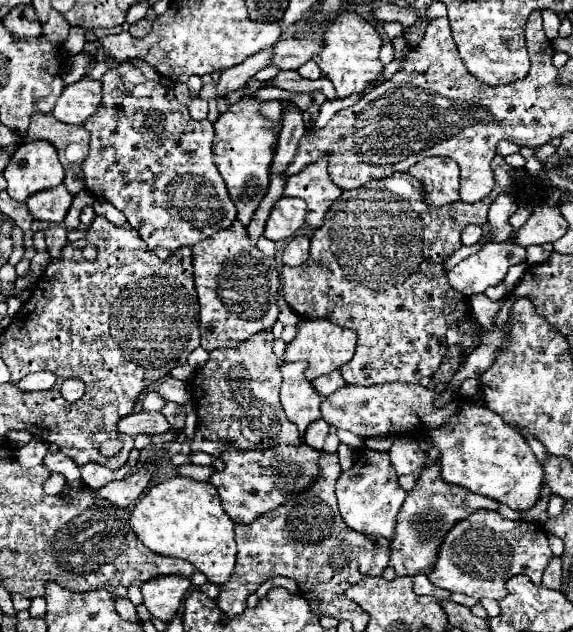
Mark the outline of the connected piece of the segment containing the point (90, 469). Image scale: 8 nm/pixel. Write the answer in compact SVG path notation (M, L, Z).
M134 449L134 451L130 453L128 463L126 463L124 467L120 467L118 471L112 471L112 469L104 467L104 465L98 465L98 463L86 463L86 465L80 467L82 481L84 481L84 485L90 487L90 489L100 489L100 487L108 485L110 481L124 479L124 477L128 477L128 475L132 473L134 465L138 463L138 457L140 457L140 453Z

